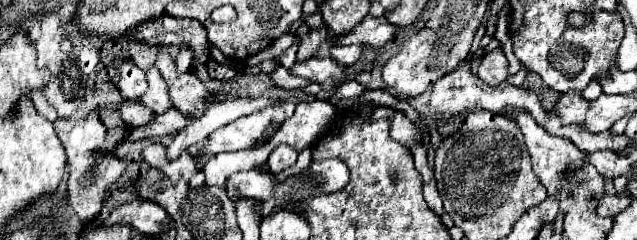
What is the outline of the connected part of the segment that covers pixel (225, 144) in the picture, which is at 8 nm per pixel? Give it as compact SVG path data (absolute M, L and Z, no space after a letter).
M286 102L282 106L266 106L250 116L242 116L218 128L214 134L210 134L210 144L202 150L202 156L244 150L258 144L266 136L266 130L270 126L280 128L284 120L293 115L295 108L296 104L293 102Z

